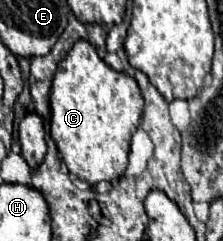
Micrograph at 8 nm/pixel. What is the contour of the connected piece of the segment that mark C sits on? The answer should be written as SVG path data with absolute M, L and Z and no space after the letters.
M79 39L73 47L57 65L51 87L51 137L69 173L97 187L101 181L113 183L125 175L131 137L143 113L143 97L135 79L113 71L89 41Z

